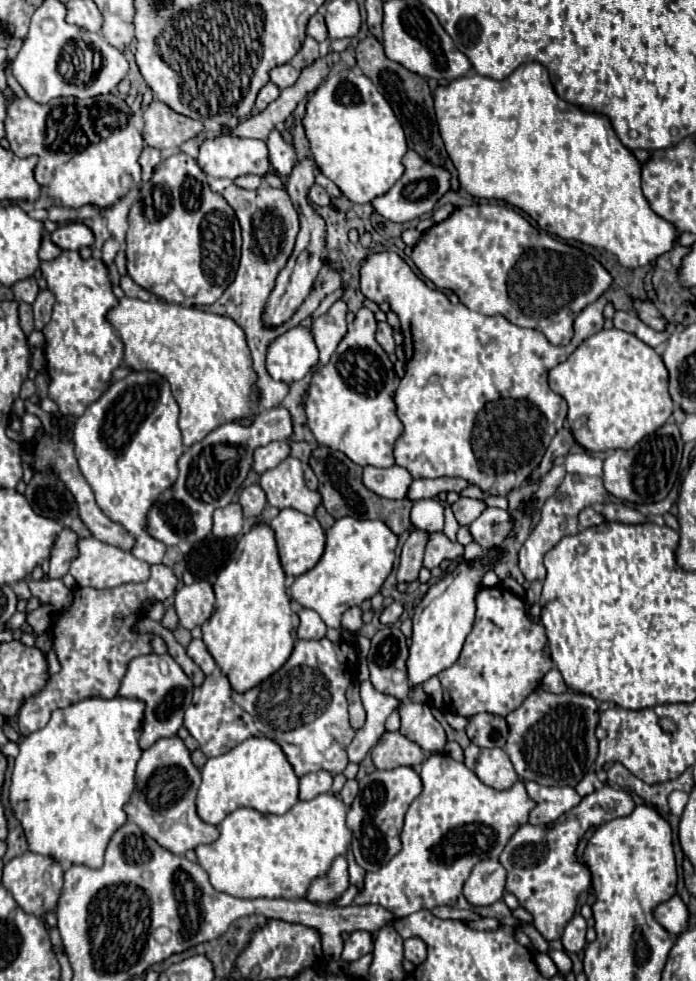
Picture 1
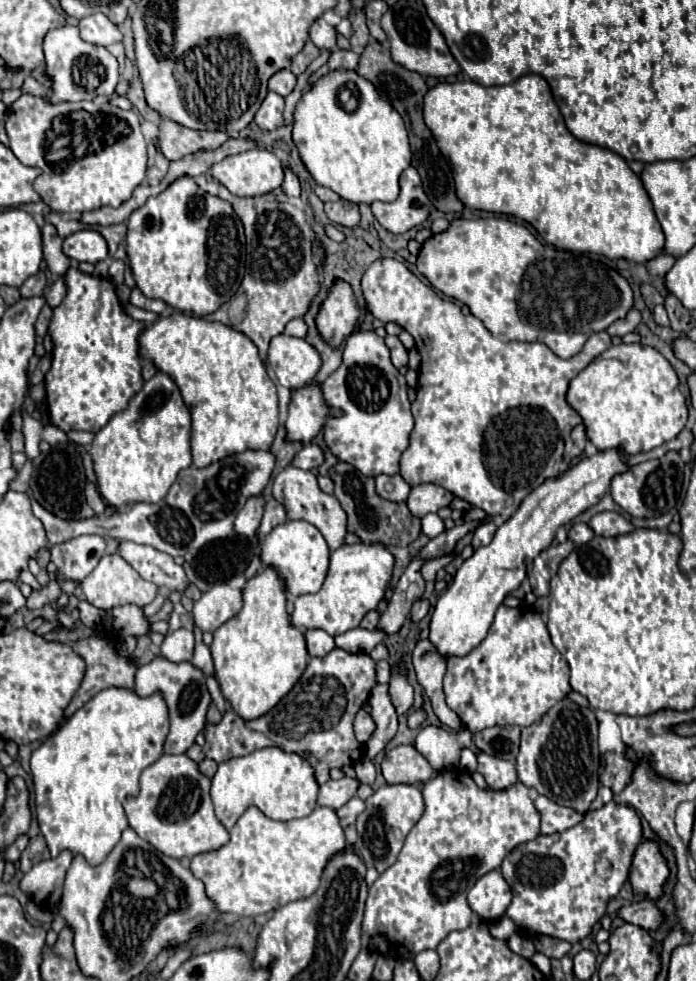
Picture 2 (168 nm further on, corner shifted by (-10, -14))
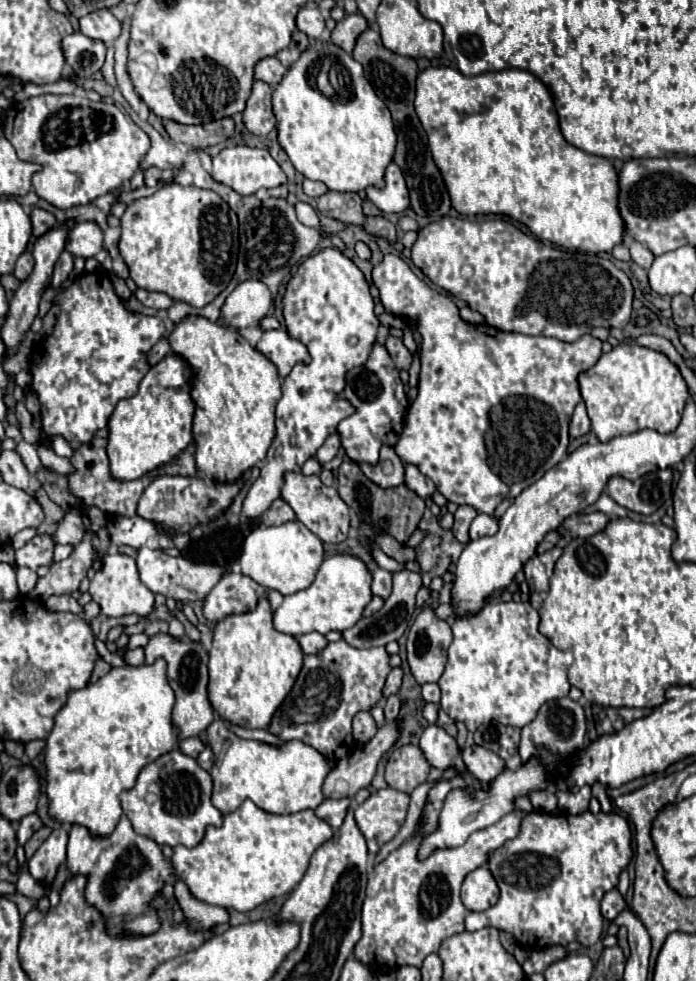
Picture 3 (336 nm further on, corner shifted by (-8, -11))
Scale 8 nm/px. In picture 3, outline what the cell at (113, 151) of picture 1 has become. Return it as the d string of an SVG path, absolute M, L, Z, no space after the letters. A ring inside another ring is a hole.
M41 94L27 98L25 102L15 102L7 108L7 118L3 124L5 138L17 150L21 160L39 162L43 166L41 172L33 174L33 190L39 198L47 200L49 204L67 210L79 204L89 204L95 198L113 192L121 184L129 182L135 170L139 168L139 160L149 150L149 136L131 120L127 118L115 104L93 102L83 94Z

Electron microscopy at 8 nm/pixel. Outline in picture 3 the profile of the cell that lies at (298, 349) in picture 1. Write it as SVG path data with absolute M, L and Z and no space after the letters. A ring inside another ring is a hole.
M283 328L263 332L263 336L261 336L261 340L257 342L255 348L259 352L263 352L277 366L281 378L285 378L297 362L309 360L307 348L299 340L289 338Z

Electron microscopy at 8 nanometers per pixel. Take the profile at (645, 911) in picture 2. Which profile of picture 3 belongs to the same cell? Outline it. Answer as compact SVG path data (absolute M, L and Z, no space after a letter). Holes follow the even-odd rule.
M611 888L609 892L605 892L605 896L603 896L603 900L601 900L601 914L603 914L605 920L613 922L623 908L625 908L625 900L623 900L623 896L619 894L617 888Z

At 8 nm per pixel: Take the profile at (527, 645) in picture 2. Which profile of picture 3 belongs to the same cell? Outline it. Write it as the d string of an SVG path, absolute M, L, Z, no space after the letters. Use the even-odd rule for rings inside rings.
M495 602L485 604L481 612L453 616L453 644L449 646L449 662L445 666L443 676L439 678L441 686L441 708L455 720L463 722L469 732L475 732L481 724L501 722L507 726L523 728L535 716L541 704L563 698L569 694L567 680L567 660L565 652L557 650L543 634L537 630L539 614L529 602Z

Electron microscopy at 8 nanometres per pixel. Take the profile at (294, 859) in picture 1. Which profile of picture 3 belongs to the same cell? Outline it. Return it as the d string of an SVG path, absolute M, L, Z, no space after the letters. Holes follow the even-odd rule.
M245 800L235 812L223 816L223 826L209 826L203 840L195 848L175 846L171 864L175 876L187 884L191 894L207 904L217 904L223 908L235 908L239 912L249 912L269 898L289 894L301 880L313 852L333 836L333 830L325 820L317 818L313 810L303 810L297 814L277 816L261 810L251 800Z

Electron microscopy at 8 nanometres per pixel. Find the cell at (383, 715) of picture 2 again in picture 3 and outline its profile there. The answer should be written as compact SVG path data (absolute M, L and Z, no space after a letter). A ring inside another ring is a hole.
M401 666L393 668L387 676L387 682L385 682L385 688L383 688L383 694L389 696L389 694L397 694L399 688L401 688L401 680L403 680L403 670Z

